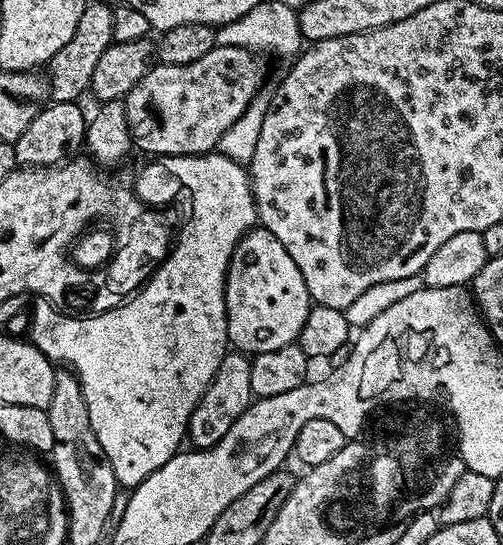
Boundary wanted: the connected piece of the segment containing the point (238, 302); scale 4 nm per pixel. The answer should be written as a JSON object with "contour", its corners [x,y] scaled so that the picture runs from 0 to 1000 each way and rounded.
{"contour":[[[507,415],[477,435],[449,497],[449,620],[471,644],[511,650],[586,629],[618,563],[581,466],[531,418]]]}

